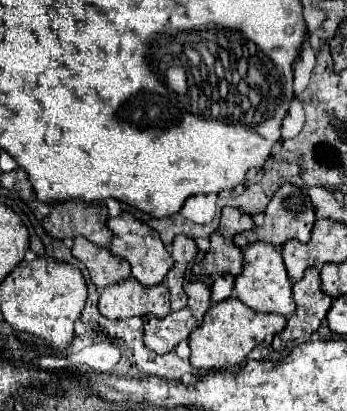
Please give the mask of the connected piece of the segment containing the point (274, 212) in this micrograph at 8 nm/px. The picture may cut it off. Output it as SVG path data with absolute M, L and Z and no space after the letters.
M284 184L272 196L264 212L264 224L256 230L258 240L272 246L282 246L292 238L308 242L314 220L316 216L310 198L300 188Z

